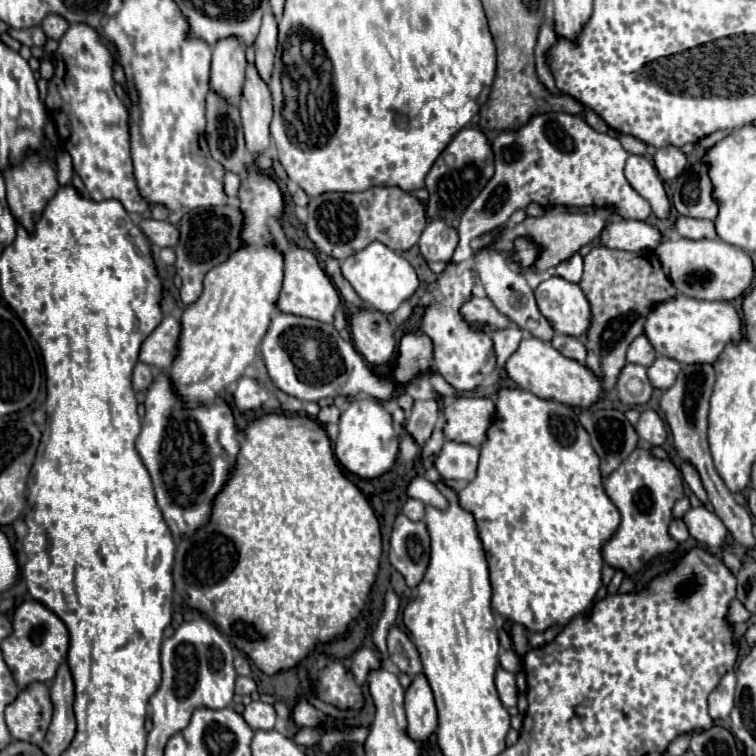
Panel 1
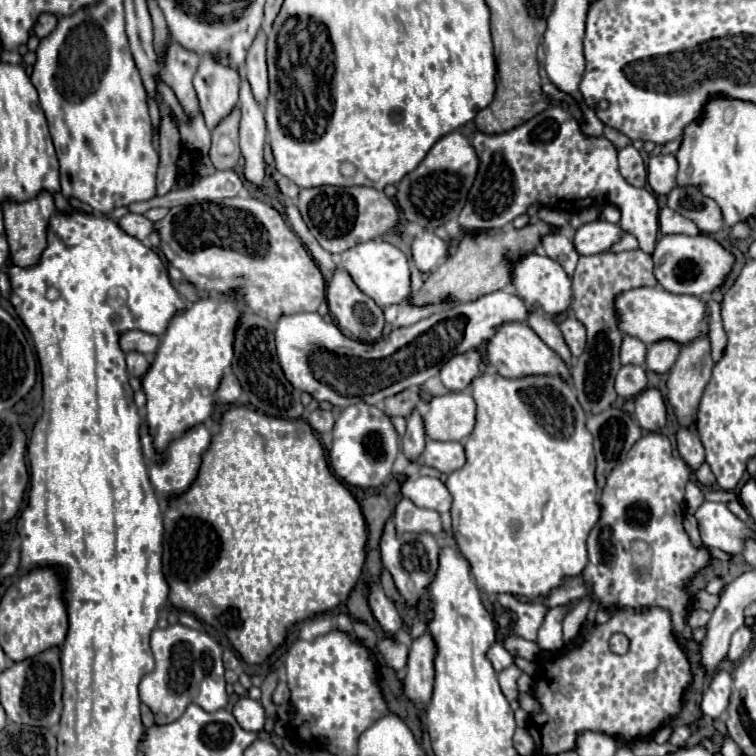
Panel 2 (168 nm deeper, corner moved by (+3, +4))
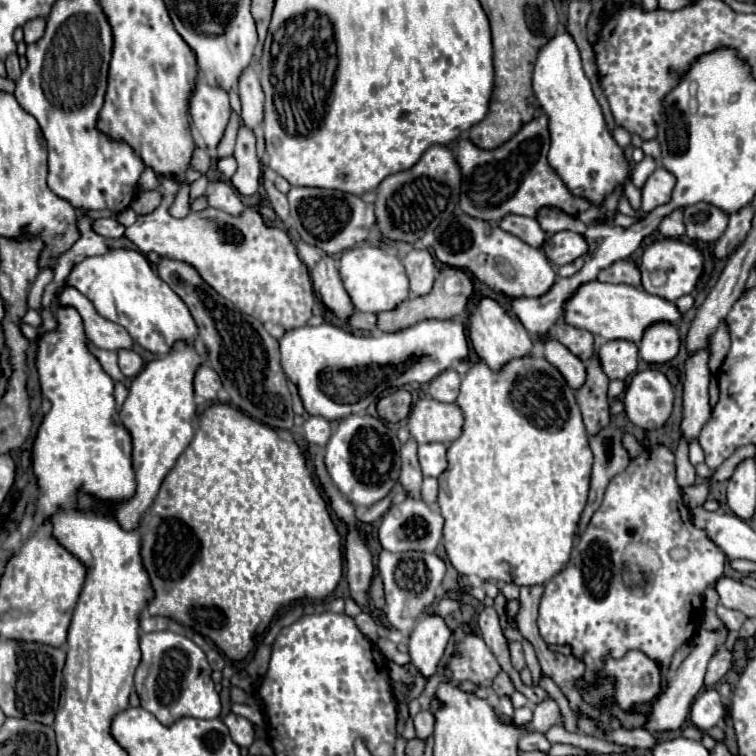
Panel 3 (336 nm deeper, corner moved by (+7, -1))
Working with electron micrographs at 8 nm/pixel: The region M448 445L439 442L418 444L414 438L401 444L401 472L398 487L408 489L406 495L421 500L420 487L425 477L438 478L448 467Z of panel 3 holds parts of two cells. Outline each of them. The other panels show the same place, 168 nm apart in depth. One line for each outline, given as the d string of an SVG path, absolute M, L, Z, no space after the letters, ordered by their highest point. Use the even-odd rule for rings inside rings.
M414 438L408 439L401 444L401 472L398 487L402 485L408 489L406 495L411 499L421 500L420 487L423 475L417 457L418 442Z
M439 442L419 444L417 457L423 478L438 478L448 467L448 445Z

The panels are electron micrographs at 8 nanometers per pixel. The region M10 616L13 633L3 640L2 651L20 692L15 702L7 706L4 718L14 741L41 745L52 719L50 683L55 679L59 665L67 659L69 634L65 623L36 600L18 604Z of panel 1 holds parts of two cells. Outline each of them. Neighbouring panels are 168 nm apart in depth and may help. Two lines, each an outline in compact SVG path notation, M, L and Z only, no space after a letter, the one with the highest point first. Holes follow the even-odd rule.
M36 600L18 604L10 616L13 633L3 640L2 651L19 690L26 690L34 683L51 683L59 665L66 661L68 656L69 634L65 623Z
M50 683L30 684L19 692L15 702L4 712L8 730L14 741L41 745L52 719Z

